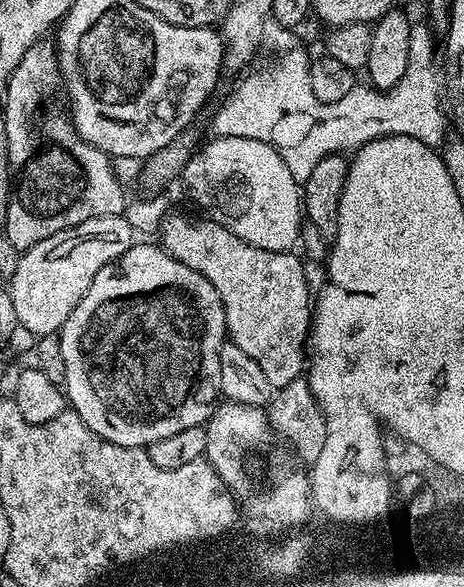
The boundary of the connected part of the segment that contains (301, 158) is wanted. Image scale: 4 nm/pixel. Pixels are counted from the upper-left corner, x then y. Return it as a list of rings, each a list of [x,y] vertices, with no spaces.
[[[268,17],[266,24],[263,27],[263,35],[265,37],[266,45],[270,48],[278,51],[283,51],[272,63],[252,72],[246,76],[240,83],[240,85],[233,91],[232,95],[225,101],[224,105],[215,113],[212,119],[212,131],[211,134],[217,137],[228,137],[228,138],[246,138],[246,139],[258,139],[260,142],[266,142],[268,145],[274,146],[283,157],[283,162],[286,163],[286,167],[289,167],[290,173],[294,175],[297,182],[304,182],[310,177],[310,174],[322,159],[329,156],[334,152],[344,153],[346,149],[354,151],[368,142],[372,142],[376,138],[392,137],[394,134],[406,135],[408,138],[416,138],[419,142],[426,143],[427,145],[438,147],[441,146],[446,135],[446,121],[444,119],[444,113],[442,111],[442,105],[440,103],[440,93],[442,97],[442,91],[438,89],[438,75],[436,73],[436,67],[434,65],[436,61],[436,43],[434,37],[428,26],[417,22],[413,26],[411,33],[411,49],[410,49],[410,61],[407,64],[406,74],[402,77],[399,83],[392,89],[379,90],[375,87],[371,87],[362,83],[358,83],[354,88],[351,89],[350,93],[343,99],[338,99],[335,103],[323,104],[320,99],[315,98],[314,89],[310,84],[309,67],[311,65],[311,56],[308,57],[307,51],[296,41],[296,33],[293,30],[282,28],[276,19]]]

